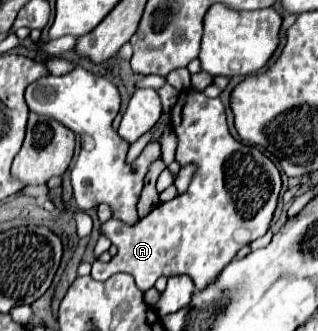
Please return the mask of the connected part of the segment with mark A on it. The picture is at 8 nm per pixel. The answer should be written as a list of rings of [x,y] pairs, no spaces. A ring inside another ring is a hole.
[[[196,89],[180,91],[178,101],[170,111],[170,121],[172,121],[172,131],[178,137],[176,161],[180,163],[180,167],[196,165],[196,171],[188,185],[188,191],[184,195],[174,197],[168,203],[158,203],[134,227],[126,227],[124,223],[118,223],[118,219],[106,221],[100,229],[112,241],[112,245],[116,245],[118,253],[108,263],[92,265],[92,277],[96,281],[106,281],[116,273],[128,273],[134,277],[138,289],[146,291],[146,289],[154,287],[156,279],[162,275],[164,277],[188,275],[194,281],[194,287],[198,291],[202,291],[218,279],[222,269],[236,257],[236,253],[244,245],[250,245],[254,239],[262,237],[268,231],[272,213],[278,203],[280,187],[282,187],[280,171],[260,151],[256,151],[254,147],[242,145],[240,141],[236,141],[230,135],[222,101],[210,99]]]

